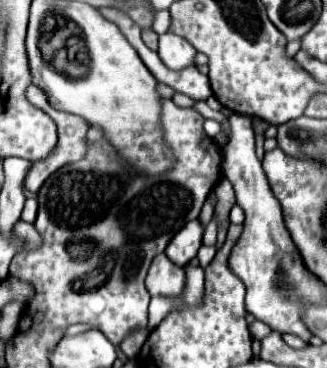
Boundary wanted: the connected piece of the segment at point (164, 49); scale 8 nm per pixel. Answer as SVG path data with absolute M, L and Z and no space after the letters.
M164 33L164 35L160 35L158 55L168 69L182 71L182 69L194 65L196 49L186 39L172 35L172 33Z

